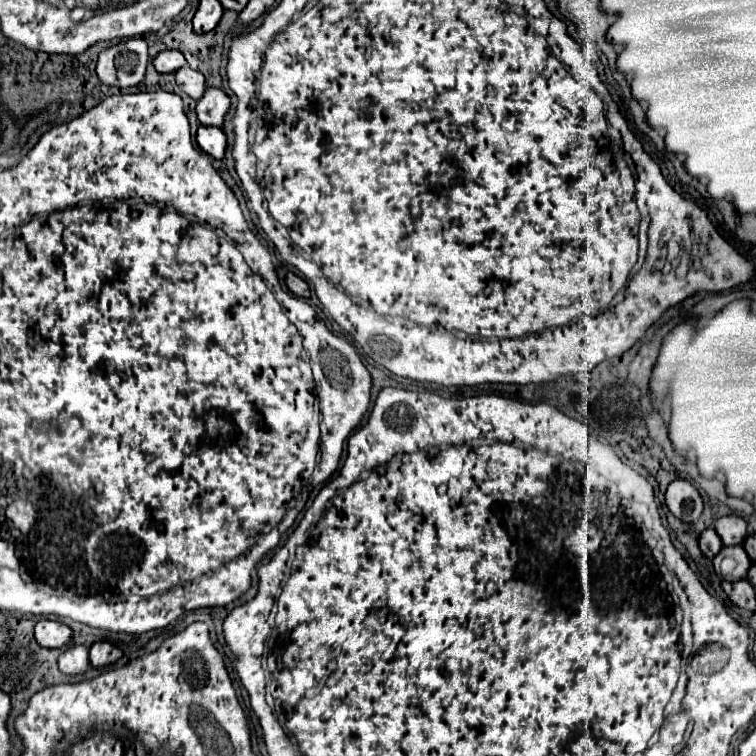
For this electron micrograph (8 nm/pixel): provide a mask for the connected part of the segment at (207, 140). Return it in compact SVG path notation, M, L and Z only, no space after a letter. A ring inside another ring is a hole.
M200 125L198 135L196 135L196 141L198 141L200 149L206 155L210 155L214 159L220 159L220 161L224 159L224 155L226 155L226 135L224 135L222 129Z

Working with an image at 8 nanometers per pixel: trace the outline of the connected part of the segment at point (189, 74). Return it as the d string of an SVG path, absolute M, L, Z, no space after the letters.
M182 67L174 73L176 77L176 83L178 87L188 95L192 97L194 101L200 101L202 99L202 93L206 91L206 79L200 71L194 71L190 67Z

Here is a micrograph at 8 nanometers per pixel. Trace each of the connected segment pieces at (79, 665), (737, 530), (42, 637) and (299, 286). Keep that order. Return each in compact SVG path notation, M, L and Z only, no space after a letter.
M70 643L66 653L58 659L60 671L64 675L82 675L88 671L90 667L90 659L88 659L88 649L84 645L74 645Z
M728 515L716 521L716 533L724 545L742 545L742 541L748 537L748 525L742 517Z
M46 619L36 623L34 633L36 633L36 641L48 649L60 649L60 647L68 645L74 637L74 633L68 625L56 623L56 621L46 621Z
M288 273L288 275L286 275L286 285L288 285L288 289L290 289L294 295L304 297L304 299L310 299L310 287L308 287L308 283L306 283L304 279L296 277L294 273Z

